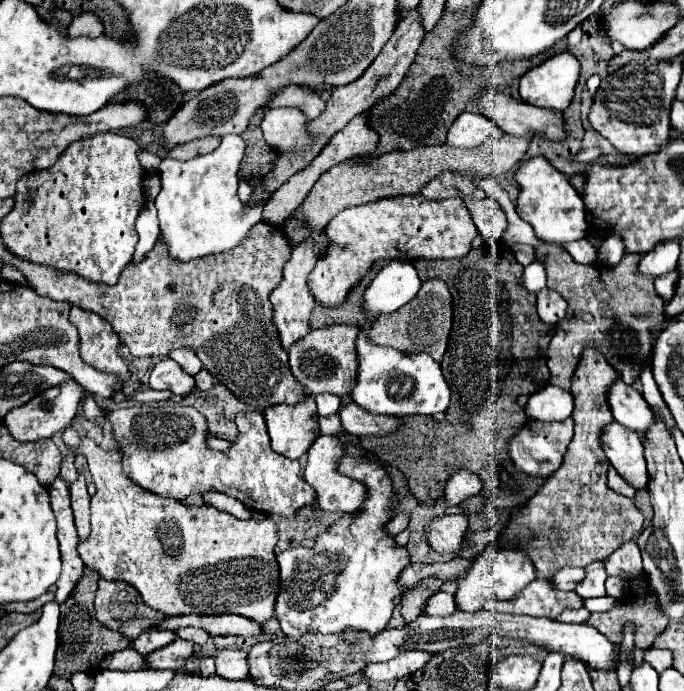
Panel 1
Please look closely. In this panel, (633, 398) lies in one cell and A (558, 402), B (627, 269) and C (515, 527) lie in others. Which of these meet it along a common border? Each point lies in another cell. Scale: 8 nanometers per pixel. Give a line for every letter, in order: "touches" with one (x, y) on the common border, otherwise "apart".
A: apart
B: touches (626, 383)
C: touches (608, 399)

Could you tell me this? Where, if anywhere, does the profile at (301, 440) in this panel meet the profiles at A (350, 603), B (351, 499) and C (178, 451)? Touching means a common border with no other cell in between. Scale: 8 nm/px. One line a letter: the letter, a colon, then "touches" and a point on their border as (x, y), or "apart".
A: touches (318, 425)
B: touches (312, 444)
C: touches (269, 440)

